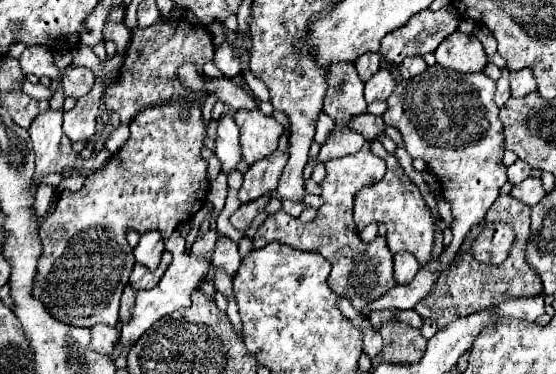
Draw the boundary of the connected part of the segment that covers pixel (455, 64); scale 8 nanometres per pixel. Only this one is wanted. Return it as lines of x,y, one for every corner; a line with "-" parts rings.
454,32
436,48
436,62
458,72
480,72
488,64
482,42
472,34

